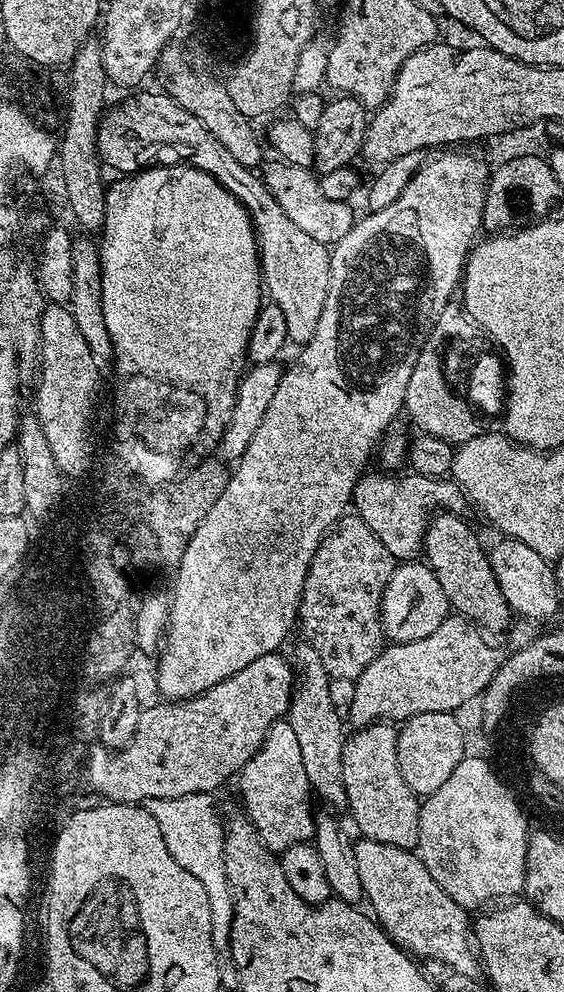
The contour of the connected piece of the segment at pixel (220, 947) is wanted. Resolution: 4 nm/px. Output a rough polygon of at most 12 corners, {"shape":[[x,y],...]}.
{"shape":[[211,795],[154,798],[166,850],[210,898],[212,941],[232,958],[225,825]]}

